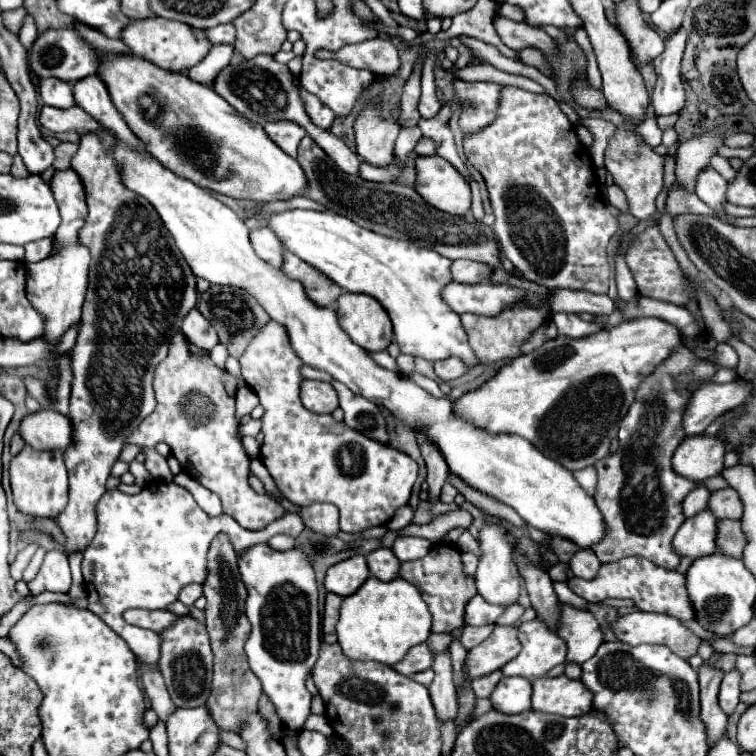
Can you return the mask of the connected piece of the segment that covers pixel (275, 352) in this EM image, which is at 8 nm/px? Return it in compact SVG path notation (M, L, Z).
M268 321L256 333L252 343L248 343L244 355L240 357L242 377L248 383L248 387L258 395L260 405L264 407L262 415L264 443L260 447L260 461L270 471L280 493L294 505L306 507L316 501L334 503L340 509L340 529L344 533L362 533L368 527L386 525L392 519L394 511L408 503L412 485L418 477L418 465L402 451L372 441L360 435L358 431L352 431L346 423L336 421L332 415L318 415L304 409L300 403L302 365L304 363L300 363L300 357L292 351L292 345L288 343L288 331L284 331L276 321Z

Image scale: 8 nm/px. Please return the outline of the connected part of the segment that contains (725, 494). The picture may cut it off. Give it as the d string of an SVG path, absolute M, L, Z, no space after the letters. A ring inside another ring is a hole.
M732 487L714 491L710 495L708 507L712 509L714 517L718 517L718 519L740 519L742 511L744 511L740 495Z

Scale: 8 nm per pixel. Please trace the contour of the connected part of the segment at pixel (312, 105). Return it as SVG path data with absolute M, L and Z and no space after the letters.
M302 89L302 95L304 95L306 111L308 111L312 123L316 123L316 125L322 127L322 129L330 129L330 125L332 125L332 121L336 119L336 115L334 115L328 107L324 107L324 105L320 103L320 99L312 97L312 93L306 93L306 91Z

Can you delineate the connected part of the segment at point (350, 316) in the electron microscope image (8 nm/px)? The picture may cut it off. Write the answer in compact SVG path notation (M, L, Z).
M342 293L336 301L340 327L366 351L382 351L390 345L394 333L384 307L370 295Z

